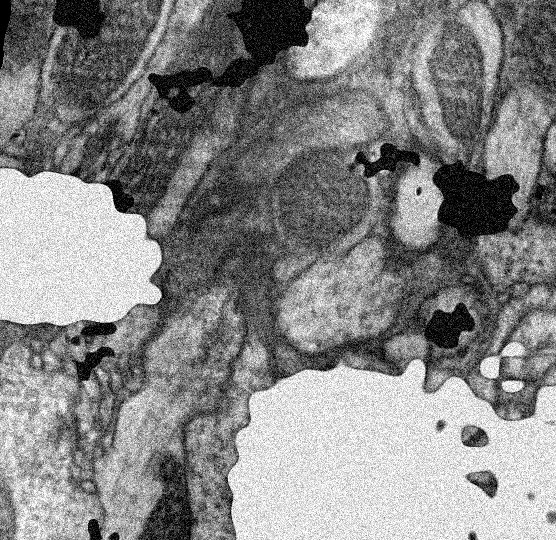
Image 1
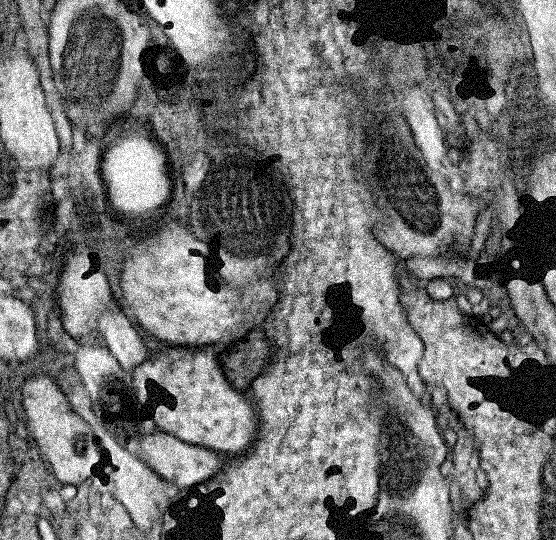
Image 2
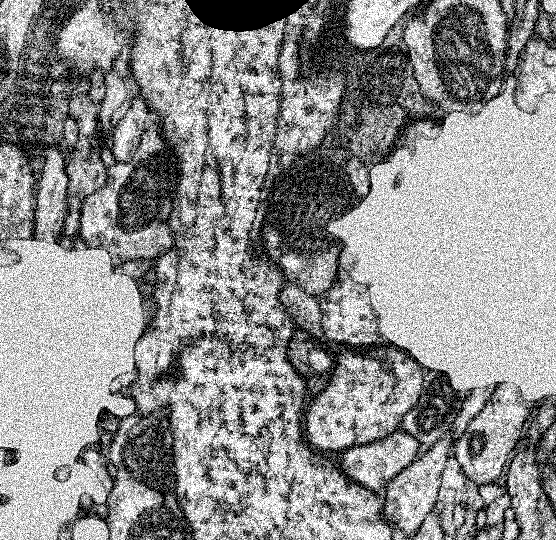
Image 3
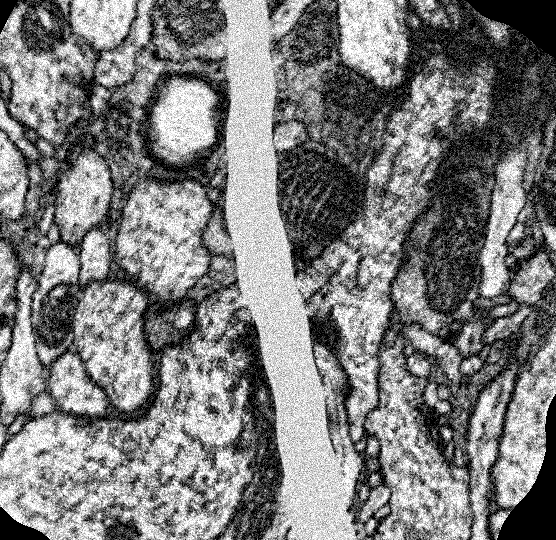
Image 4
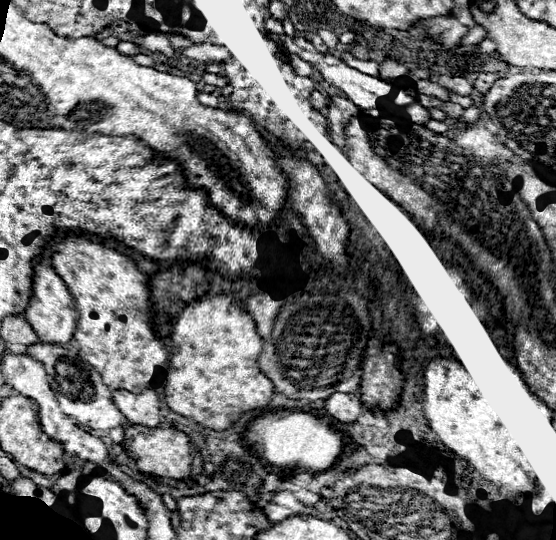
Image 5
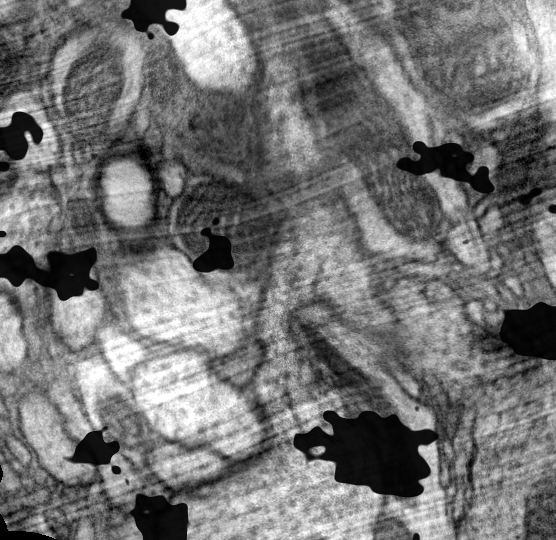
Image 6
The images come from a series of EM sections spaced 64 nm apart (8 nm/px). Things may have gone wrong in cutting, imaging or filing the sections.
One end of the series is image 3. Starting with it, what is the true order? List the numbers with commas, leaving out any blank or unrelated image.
3, 2, 4, 6, 5, 1

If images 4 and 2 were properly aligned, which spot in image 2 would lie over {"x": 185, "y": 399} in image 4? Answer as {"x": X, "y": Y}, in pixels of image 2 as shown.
{"x": 294, "y": 410}

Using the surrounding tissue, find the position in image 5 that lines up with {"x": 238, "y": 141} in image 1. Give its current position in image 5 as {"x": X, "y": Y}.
{"x": 395, "y": 275}

